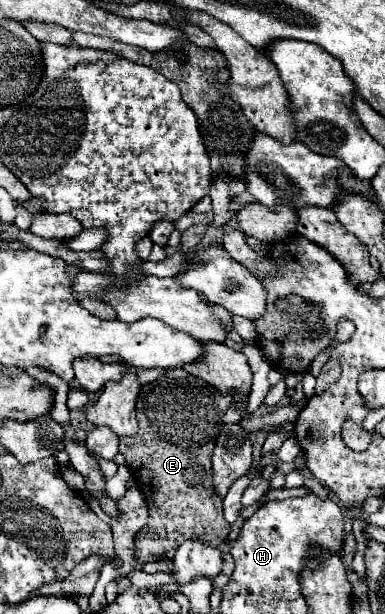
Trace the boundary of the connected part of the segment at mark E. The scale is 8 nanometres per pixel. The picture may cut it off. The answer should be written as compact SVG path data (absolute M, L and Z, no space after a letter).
M182 368L168 370L154 382L140 386L136 400L136 418L140 430L130 438L120 438L120 454L126 458L126 466L132 470L136 486L142 490L148 504L148 524L134 536L136 558L142 564L156 562L160 556L176 550L180 542L186 542L188 538L200 538L202 542L220 546L230 534L230 524L222 516L222 498L214 492L210 472L210 456L224 426L222 416L230 402L232 396L222 396L216 388L208 386L204 380L188 374Z

